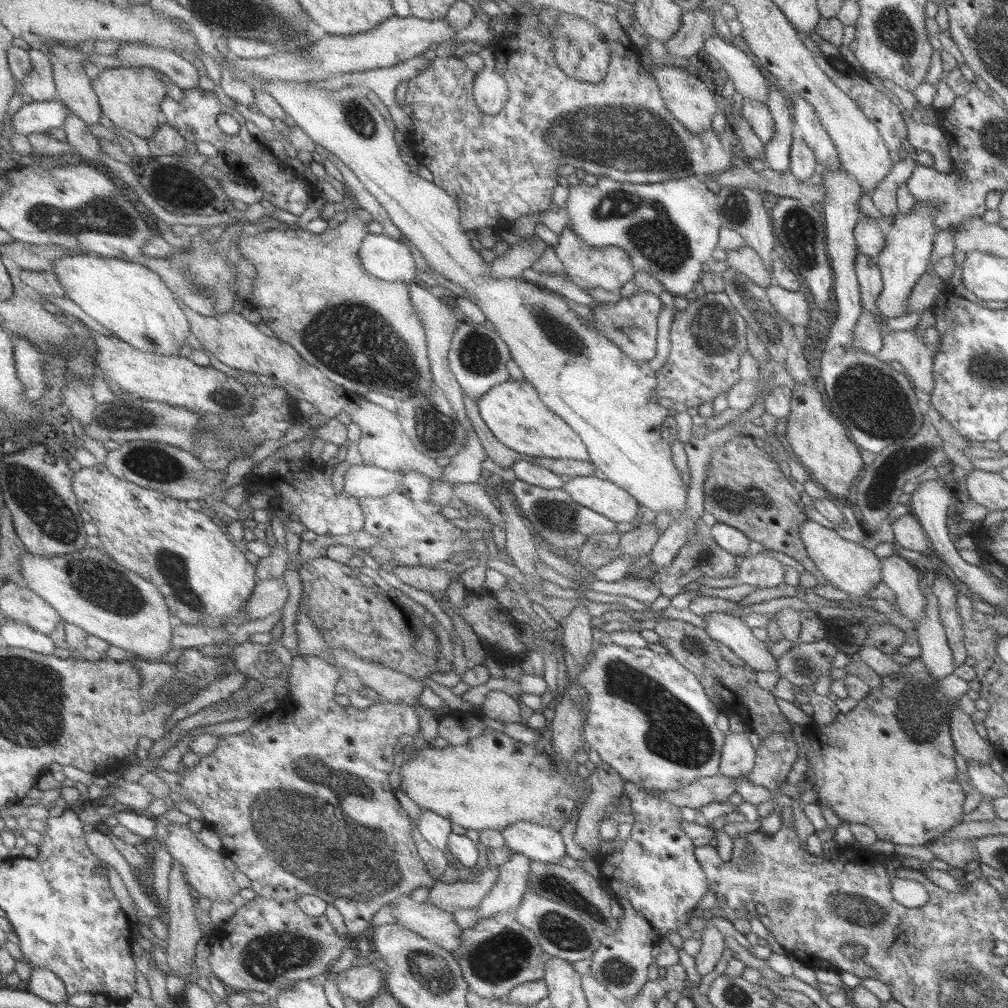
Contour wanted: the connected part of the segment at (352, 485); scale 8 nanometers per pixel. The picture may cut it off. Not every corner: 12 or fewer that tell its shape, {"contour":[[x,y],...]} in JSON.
{"contour":[[350,465],[347,495],[387,498],[403,484],[402,473]]}

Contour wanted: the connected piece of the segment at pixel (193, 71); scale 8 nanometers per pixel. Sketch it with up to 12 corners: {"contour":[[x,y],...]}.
{"contour":[[120,46],[125,67],[160,71],[181,90],[198,87],[195,64],[173,50]]}

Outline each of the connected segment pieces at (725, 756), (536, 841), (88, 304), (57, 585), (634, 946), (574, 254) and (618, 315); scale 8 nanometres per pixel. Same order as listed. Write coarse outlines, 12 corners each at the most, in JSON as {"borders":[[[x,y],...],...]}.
{"borders":[[[726,732],[718,775],[741,778],[754,749],[744,732]],[[523,821],[502,833],[509,849],[559,865],[567,856],[557,828]],[[82,253],[52,271],[131,346],[179,356],[190,318],[162,275]],[[101,548],[21,557],[66,624],[159,661],[176,621]],[[625,783],[597,864],[623,913],[589,968],[627,1006],[708,884],[679,807]],[[567,227],[554,252],[585,293],[634,277],[625,250],[585,246]],[[658,296],[592,308],[583,324],[634,361],[655,353]]]}

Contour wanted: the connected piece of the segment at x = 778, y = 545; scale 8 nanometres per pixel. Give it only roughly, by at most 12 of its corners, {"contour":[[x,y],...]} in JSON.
{"contour":[[750,435],[714,448],[704,512],[765,552],[807,558],[806,507]]}

